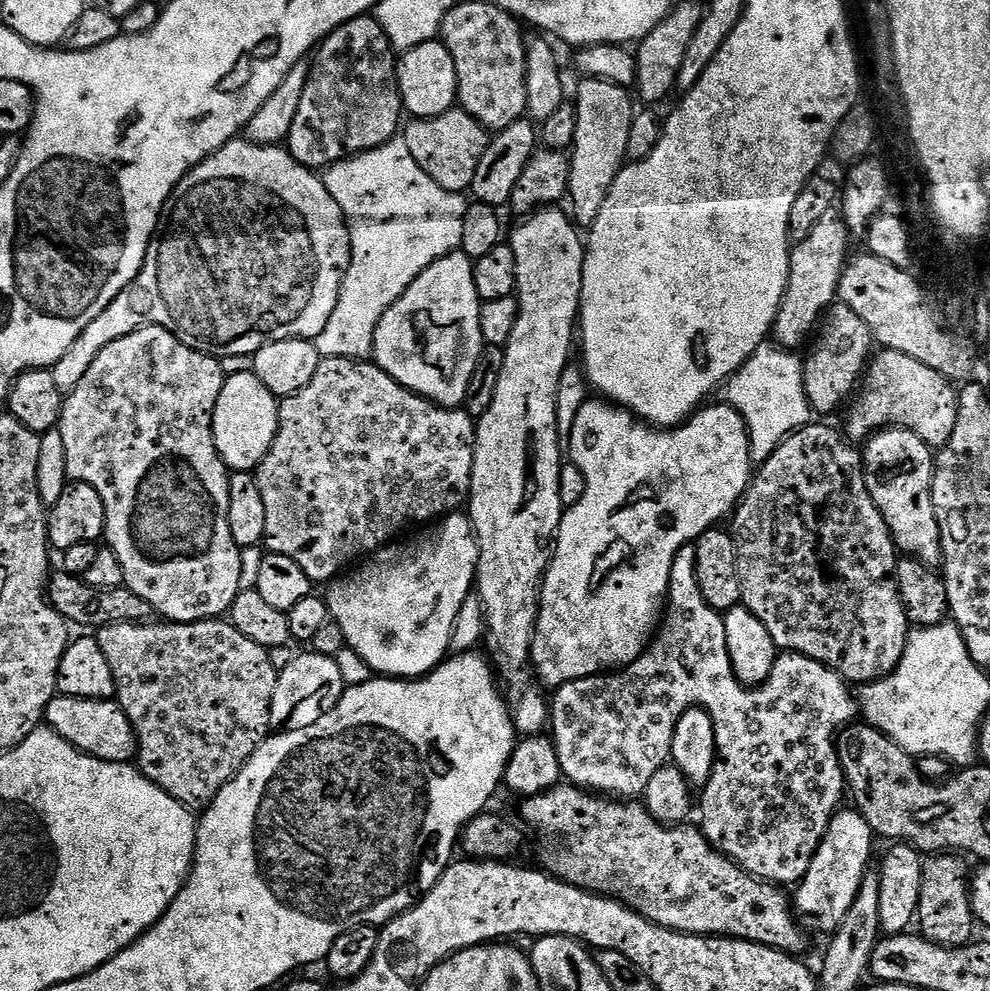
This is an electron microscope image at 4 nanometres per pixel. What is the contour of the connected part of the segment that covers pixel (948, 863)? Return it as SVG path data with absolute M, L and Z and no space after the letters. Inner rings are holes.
M932 854L924 860L922 870L922 890L920 891L920 911L918 913L918 928L925 940L931 944L942 944L946 948L961 947L973 939L972 898L970 895L969 861L960 854Z

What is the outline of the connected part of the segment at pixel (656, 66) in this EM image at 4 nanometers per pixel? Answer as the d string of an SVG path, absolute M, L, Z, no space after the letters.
M677 3L669 12L666 19L645 40L639 41L634 55L636 60L635 91L640 91L640 96L645 100L645 105L656 106L659 100L667 98L676 88L678 70L682 70L682 61L686 58L686 50L690 50L690 42L694 42L694 34L698 34L698 28L705 14L703 7L696 4Z

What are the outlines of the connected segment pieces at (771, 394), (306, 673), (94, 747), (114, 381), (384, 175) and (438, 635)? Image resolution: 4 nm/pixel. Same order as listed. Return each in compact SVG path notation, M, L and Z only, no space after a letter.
M768 342L762 343L758 346L756 353L726 381L723 399L734 410L738 410L738 414L742 414L742 418L746 422L752 447L753 465L765 464L787 436L791 436L793 432L797 432L799 428L803 428L805 424L809 423L810 409L804 389L804 360L796 356L799 355L795 351L773 346Z
M311 650L297 654L290 666L279 672L274 686L274 698L270 702L269 729L276 732L293 732L306 726L314 726L342 698L346 685L342 673L330 656L320 656Z
M55 695L44 711L47 727L52 728L64 740L69 740L77 750L106 762L126 764L136 760L136 732L130 718L116 703L110 700L83 700L73 696Z
M149 324L148 327L134 330L103 348L94 358L94 362L90 362L90 370L86 370L86 374L82 374L82 378L65 395L64 408L60 411L58 430L62 434L62 446L66 446L68 479L77 484L89 484L94 486L94 490L98 490L104 507L103 539L122 566L124 584L134 590L138 598L146 598L146 602L150 602L150 606L159 615L160 612L164 615L161 617L165 621L177 624L223 617L231 609L234 598L241 592L241 549L236 547L230 534L230 472L218 454L212 433L214 406L218 402L218 394L222 394L225 379L226 373L217 357L194 350L174 338L174 334L170 334L166 329Z
M403 138L338 161L323 173L322 179L334 202L338 202L344 221L348 223L352 257L340 287L334 314L330 314L330 322L326 322L322 334L314 337L314 343L321 357L341 356L347 360L364 362L373 355L374 334L386 310L394 306L394 302L398 302L398 298L402 298L402 294L406 294L411 284L434 262L461 247L463 220L469 203L463 193L448 192L438 186L434 178L425 174L422 166L414 162L410 146L406 146Z
M453 514L435 521L431 526L425 527L421 531L425 531L421 536L416 536L413 540L401 539L399 542L393 542L386 545L385 548L380 548L363 562L357 563L351 570L345 571L343 575L327 585L326 599L329 617L340 627L343 643L356 651L361 659L369 665L373 673L384 678L423 678L432 669L443 664L449 655L452 631L466 598L473 591L476 579L476 563L480 557L480 547L476 545L476 532L472 529L471 519L467 515L460 515Z

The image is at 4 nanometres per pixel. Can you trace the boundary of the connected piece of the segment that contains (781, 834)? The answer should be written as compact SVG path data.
M695 543L684 544L682 550L678 550L678 554L674 558L674 566L670 566L666 615L663 617L652 643L648 645L643 654L633 664L626 664L619 670L613 670L607 674L587 676L585 680L575 680L569 684L563 684L561 688L555 689L553 696L556 697L551 697L550 700L550 739L556 745L561 773L577 788L591 790L597 794L607 794L612 798L643 797L650 778L654 778L654 774L658 774L658 770L665 767L666 761L669 759L672 735L678 726L678 718L682 718L682 714L686 714L686 710L691 708L703 708L705 712L708 712L716 735L716 758L718 763L714 769L714 780L715 783L725 784L721 786L720 792L714 793L712 796L713 802L717 804L716 813L712 816L712 824L703 825L702 831L704 837L719 852L724 853L743 872L749 872L757 880L767 880L768 883L777 886L799 885L805 874L810 870L812 859L818 850L818 846L824 841L824 835L828 833L832 817L841 811L843 804L840 803L843 802L844 796L846 800L846 781L844 771L840 765L838 741L840 733L849 727L858 716L858 700L853 689L843 676L837 674L832 668L826 667L822 662L812 660L809 656L803 656L797 652L786 651L781 651L777 655L765 684L755 686L743 684L734 674L734 666L730 662L730 654L726 650L726 626L724 625L723 615L707 604L707 600L703 597L702 590L699 588L698 574L696 573Z

